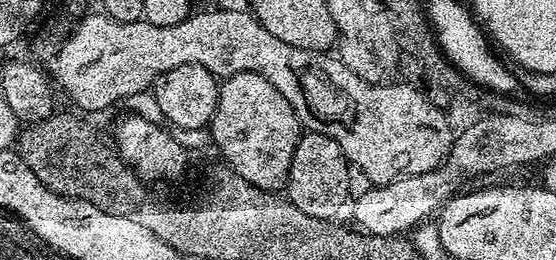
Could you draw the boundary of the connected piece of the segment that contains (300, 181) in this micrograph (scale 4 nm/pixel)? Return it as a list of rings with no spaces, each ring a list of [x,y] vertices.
[[[303,131],[301,138],[296,142],[296,150],[292,154],[292,166],[290,173],[284,185],[285,195],[293,202],[299,210],[312,215],[314,218],[324,220],[335,219],[338,211],[345,206],[346,200],[351,199],[349,192],[349,172],[352,165],[347,160],[344,150],[340,150],[340,146],[332,138],[328,138],[328,134],[320,134],[319,132]]]

